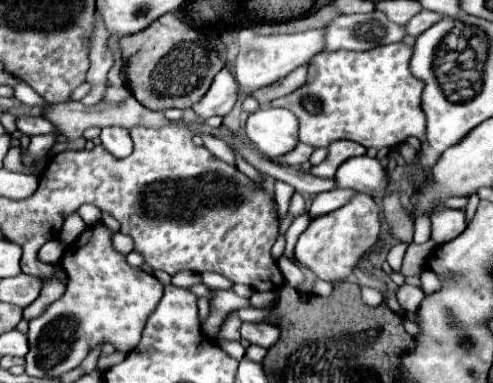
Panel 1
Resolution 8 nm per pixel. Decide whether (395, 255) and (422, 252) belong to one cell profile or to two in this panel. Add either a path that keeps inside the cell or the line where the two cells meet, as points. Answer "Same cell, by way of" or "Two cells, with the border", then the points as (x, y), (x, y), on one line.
Two cells, with the border (401, 272), (402, 265), (404, 263), (404, 255), (406, 255), (406, 251), (408, 250), (409, 244)

